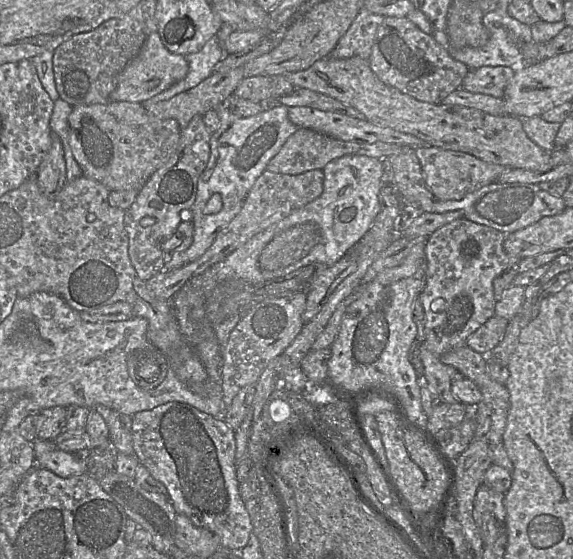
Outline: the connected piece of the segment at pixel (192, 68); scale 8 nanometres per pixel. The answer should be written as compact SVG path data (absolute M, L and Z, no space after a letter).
M214 35L204 44L200 51L184 55L189 68L187 75L182 80L141 104L144 107L149 107L195 87L213 73L215 65L225 54L217 36Z

